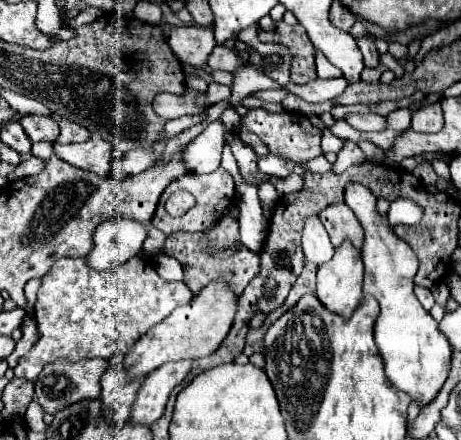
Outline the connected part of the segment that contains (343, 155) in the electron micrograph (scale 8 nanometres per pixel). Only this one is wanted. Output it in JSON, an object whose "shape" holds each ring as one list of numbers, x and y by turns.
{"shape":[[344,141,344,146,337,154,337,160,333,165,333,172,340,174,353,165,361,164,366,160,362,150,352,141]]}

